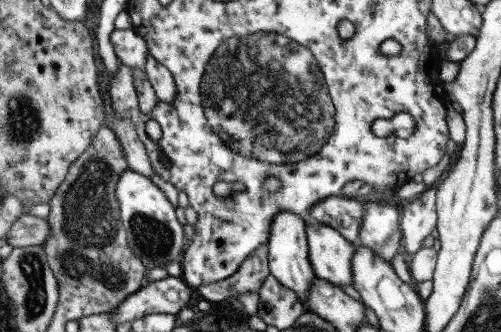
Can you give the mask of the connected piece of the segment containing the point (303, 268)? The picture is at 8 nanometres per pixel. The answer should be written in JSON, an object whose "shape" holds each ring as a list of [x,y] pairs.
{"shape":[[[289,211],[276,212],[269,225],[266,257],[270,275],[274,276],[283,286],[295,292],[303,310],[311,311],[306,306],[306,294],[308,293],[309,283],[315,276],[308,261],[304,225],[302,217],[298,214]]]}

